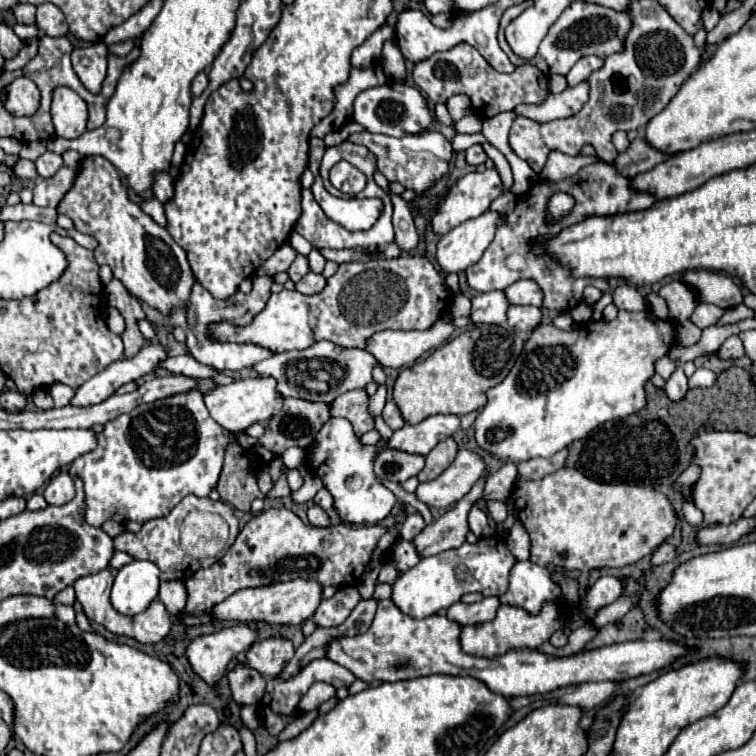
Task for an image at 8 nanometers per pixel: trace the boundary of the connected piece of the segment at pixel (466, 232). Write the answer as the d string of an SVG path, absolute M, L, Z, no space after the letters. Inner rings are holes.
M485 211L483 215L451 229L437 243L435 257L439 267L445 273L459 273L475 265L483 257L489 243L493 241L495 231L501 223L503 223L501 213Z

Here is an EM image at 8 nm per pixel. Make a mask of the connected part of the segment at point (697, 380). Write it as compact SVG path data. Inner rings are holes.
M705 367L697 369L693 377L689 377L689 387L711 387L717 381L717 375Z

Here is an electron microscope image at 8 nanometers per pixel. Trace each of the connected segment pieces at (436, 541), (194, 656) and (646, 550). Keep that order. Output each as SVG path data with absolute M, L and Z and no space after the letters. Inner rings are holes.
M475 483L473 489L451 511L447 511L443 517L435 519L433 523L425 525L425 529L413 539L419 557L437 555L441 551L449 551L465 543L465 535L469 533L467 515L471 505L479 497L483 497L483 487L485 485Z
M237 625L221 629L217 633L195 637L187 645L187 661L197 677L201 677L211 689L219 689L227 665L241 651L247 651L257 639L257 631L249 625Z
M563 467L543 479L515 479L515 489L509 495L513 513L523 523L531 539L531 561L537 565L555 565L567 571L625 567L643 557L649 557L675 529L675 511L667 497L643 485L609 485L587 479L575 467Z

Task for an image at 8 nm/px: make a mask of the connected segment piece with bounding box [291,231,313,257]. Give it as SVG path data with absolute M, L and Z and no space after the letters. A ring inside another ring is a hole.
M295 231L291 233L291 247L293 247L297 253L305 255L305 257L307 257L307 255L311 253L311 249L313 249L311 243L309 243L307 239L303 239L303 237L299 237L299 233L295 233Z

